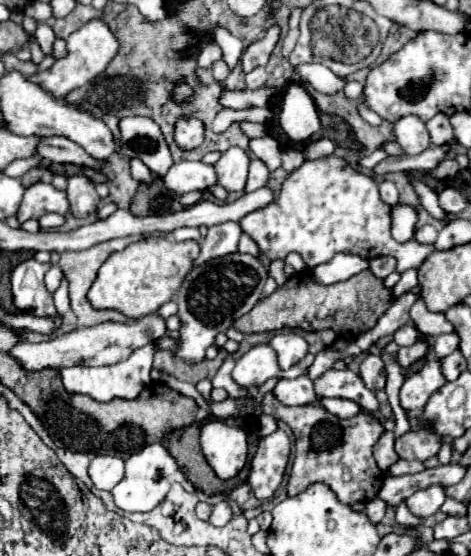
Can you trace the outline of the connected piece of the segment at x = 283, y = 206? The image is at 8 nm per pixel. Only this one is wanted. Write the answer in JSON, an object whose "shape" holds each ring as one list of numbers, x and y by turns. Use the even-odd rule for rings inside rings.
{"shape":[[332,154,306,160,290,172,282,182,278,198,248,214,248,222,240,222,240,226,270,260,284,260,290,252,298,252,306,266,314,268,330,262,334,254,344,252,366,260,394,256,398,260,398,272,418,268,434,252,434,246,424,246,416,240,396,242,392,238,390,214,392,208,380,198,376,180,362,174,346,158]]}

